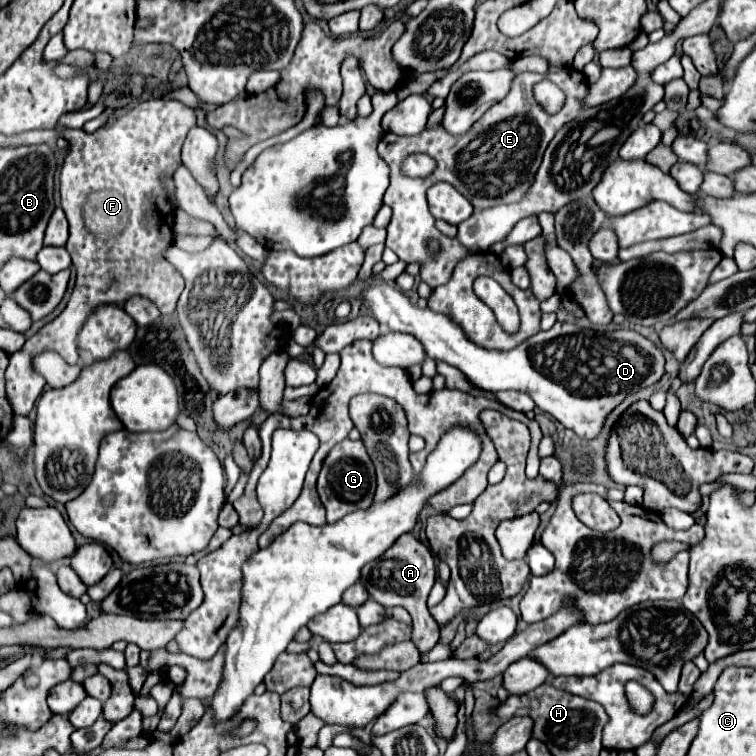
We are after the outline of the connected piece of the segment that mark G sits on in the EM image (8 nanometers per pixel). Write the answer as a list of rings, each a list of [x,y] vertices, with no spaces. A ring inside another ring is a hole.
[[[344,440],[340,444],[336,444],[330,454],[326,456],[324,464],[322,464],[322,472],[318,476],[318,494],[322,504],[326,506],[326,518],[328,524],[338,522],[340,518],[344,518],[350,512],[356,510],[366,510],[372,504],[374,498],[374,490],[376,490],[376,474],[374,474],[374,464],[364,448],[364,442],[358,440]]]

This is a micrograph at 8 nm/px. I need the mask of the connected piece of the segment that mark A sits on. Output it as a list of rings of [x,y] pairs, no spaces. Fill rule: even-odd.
[[[412,534],[400,536],[376,562],[370,562],[368,566],[364,566],[360,582],[364,582],[366,590],[378,604],[386,608],[404,606],[410,612],[414,622],[412,642],[420,652],[428,652],[440,640],[438,624],[426,606],[426,598],[436,582],[436,564],[430,548],[426,548],[418,538],[414,538]]]

